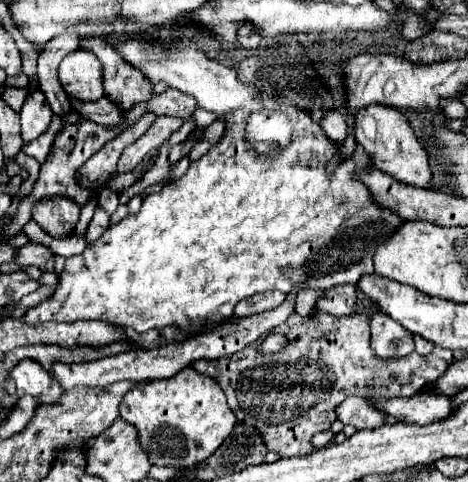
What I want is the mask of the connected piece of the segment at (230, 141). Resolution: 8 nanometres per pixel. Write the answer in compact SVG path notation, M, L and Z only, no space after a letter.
M136 38L136 40L128 40L128 42L122 42L122 44L116 44L114 48L116 48L116 52L124 60L128 60L138 70L142 70L152 82L166 82L168 86L174 86L180 92L194 96L198 100L200 108L214 112L218 118L224 118L226 132L224 132L222 140L216 146L212 146L200 160L190 164L188 172L182 178L176 178L174 182L164 186L160 192L146 196L138 214L126 216L122 222L110 226L94 244L86 246L86 250L80 256L66 258L66 266L64 266L64 270L60 274L58 292L54 292L48 300L40 302L38 306L28 308L28 312L24 314L26 324L38 324L38 322L48 322L48 320L54 320L54 322L104 320L104 322L110 322L110 324L116 324L116 326L136 328L136 332L146 332L150 328L162 328L162 326L172 326L172 324L180 326L184 330L200 330L208 322L216 322L216 320L232 316L236 302L240 302L242 298L250 298L250 296L254 296L258 292L280 290L280 292L288 294L288 292L296 290L296 288L326 290L326 288L330 288L334 284L356 284L362 274L372 272L372 258L374 258L374 252L376 252L378 244L382 244L388 236L392 236L402 226L402 218L398 218L398 212L386 210L386 208L378 206L374 202L370 190L356 178L356 172L370 170L370 166L372 166L370 164L370 156L366 156L364 148L356 146L352 156L346 156L344 160L340 160L338 168L332 174L328 174L326 168L328 168L328 164L336 156L342 156L342 146L334 144L334 140L330 140L322 132L320 124L312 120L312 114L308 110L304 110L304 108L300 108L298 104L292 104L292 102L286 104L282 98L268 96L264 90L256 88L254 84L242 82L236 76L234 68L224 66L224 64L208 58L204 52L200 52L196 48L194 42L182 40L182 42L174 42L174 44L164 46L164 44L158 44L158 42L148 42L148 40L138 40Z

